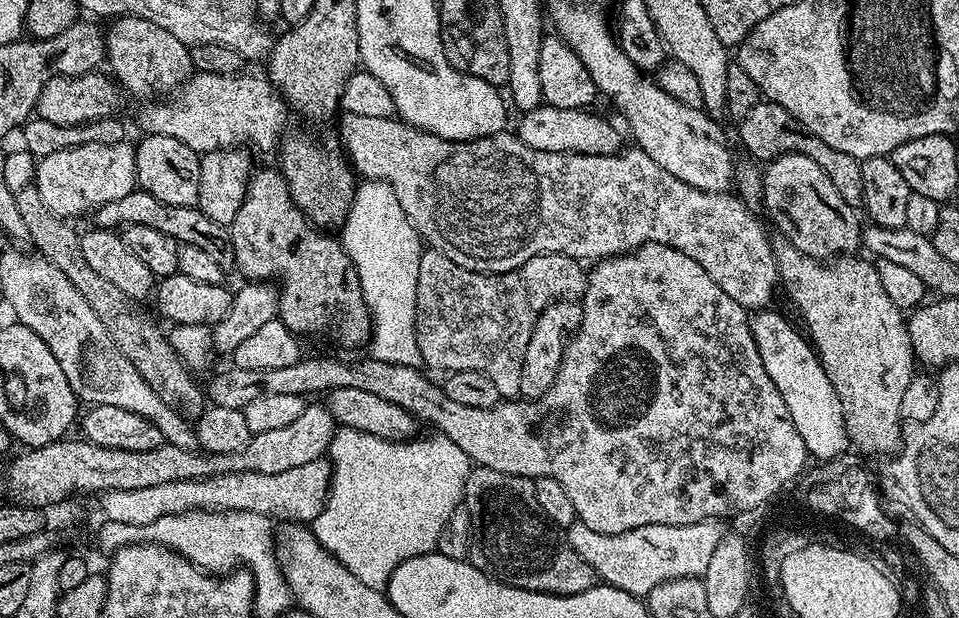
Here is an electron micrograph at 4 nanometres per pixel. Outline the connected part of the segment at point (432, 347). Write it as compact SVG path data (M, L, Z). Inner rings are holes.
M357 70L352 77L346 82L344 93L340 99L340 108L343 111L348 111L344 117L341 115L340 120L340 140L344 143L342 147L343 155L346 157L349 164L352 165L352 171L356 173L357 177L364 180L381 180L386 182L394 190L394 194L398 194L398 202L402 205L402 210L406 214L406 218L410 218L410 222L416 227L417 234L420 235L421 241L425 245L428 244L436 252L428 252L428 250L421 251L420 261L418 262L418 286L416 287L416 345L420 351L421 361L426 365L429 364L432 368L437 368L440 374L447 374L450 372L461 372L462 370L474 370L478 374L486 374L486 378L490 378L490 382L494 382L494 386L498 386L498 394L502 398L516 398L520 396L520 387L522 386L522 358L526 354L526 345L530 342L530 334L534 334L534 322L538 322L538 318L542 314L542 310L546 310L546 306L550 306L555 300L562 300L565 298L580 298L583 297L586 286L588 285L588 272L576 260L588 260L587 262L595 262L597 260L604 260L608 256L621 256L623 252L632 252L636 248L642 247L644 244L665 244L674 250L682 250L686 254L690 254L690 258L694 258L694 262L698 262L698 266L702 266L702 270L706 270L706 274L710 274L710 278L714 278L714 282L718 282L718 286L722 286L722 290L726 290L726 294L730 294L730 298L734 298L734 302L738 302L745 310L764 310L769 307L768 304L772 300L772 295L778 292L778 281L780 274L776 269L776 250L773 241L768 241L768 232L760 225L760 220L755 216L753 209L745 204L740 199L739 195L729 194L728 192L703 192L694 186L690 186L686 182L682 182L678 178L674 178L674 174L668 173L667 170L662 170L662 166L658 166L658 162L654 162L654 158L650 158L650 154L646 154L640 148L635 146L625 147L623 151L614 156L607 156L606 154L578 154L577 152L547 152L546 150L534 150L530 146L526 146L520 141L519 136L513 134L511 131L505 130L487 136L481 140L447 140L446 138L438 138L429 132L418 130L414 126L405 124L399 118L393 118L392 115L396 111L394 102L390 98L390 90L386 90L386 86L382 86L382 82L378 82L378 78L374 78L374 74Z

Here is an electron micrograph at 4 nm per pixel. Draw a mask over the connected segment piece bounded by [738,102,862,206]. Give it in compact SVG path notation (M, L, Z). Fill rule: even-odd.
M761 102L754 106L754 110L750 110L750 114L746 114L746 118L738 121L738 128L740 128L740 142L745 150L753 156L749 156L753 161L767 162L791 152L806 154L806 158L814 158L814 162L818 162L818 166L822 166L822 170L826 170L830 182L834 182L838 194L842 194L842 198L846 198L848 204L856 206L861 203L862 170L860 161L854 159L850 154L842 154L842 150L834 150L834 146L826 146L826 142L822 142L822 138L806 131L798 122L798 118L794 118L794 114L790 114L790 110L782 110L782 106L777 104Z

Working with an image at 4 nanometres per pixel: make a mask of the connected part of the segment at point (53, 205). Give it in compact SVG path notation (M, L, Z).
M123 139L113 144L83 144L39 157L36 162L34 186L38 194L42 194L42 202L46 202L46 206L50 206L50 210L56 216L73 218L72 216L80 216L83 212L91 213L104 206L106 202L126 198L126 194L130 194L137 187L136 150L128 143L127 139Z

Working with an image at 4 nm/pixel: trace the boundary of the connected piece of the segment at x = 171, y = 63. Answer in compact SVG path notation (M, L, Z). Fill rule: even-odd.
M117 16L109 24L112 25L104 32L107 67L112 67L115 83L123 91L125 88L130 95L137 96L140 102L160 98L179 89L193 75L189 45L178 42L170 30L162 30L162 26L154 26L154 22L137 16Z

